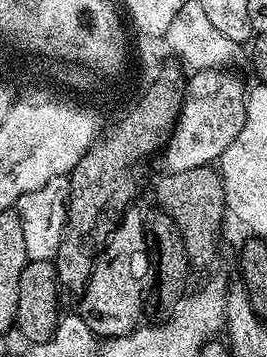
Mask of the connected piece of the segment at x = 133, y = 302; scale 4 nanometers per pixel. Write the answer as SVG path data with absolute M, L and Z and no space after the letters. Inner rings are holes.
M130 209L121 224L109 234L93 264L87 289L79 304L81 320L93 334L106 340L129 335L142 322L141 298L145 295L145 278L151 275L151 256L145 240L145 216Z

